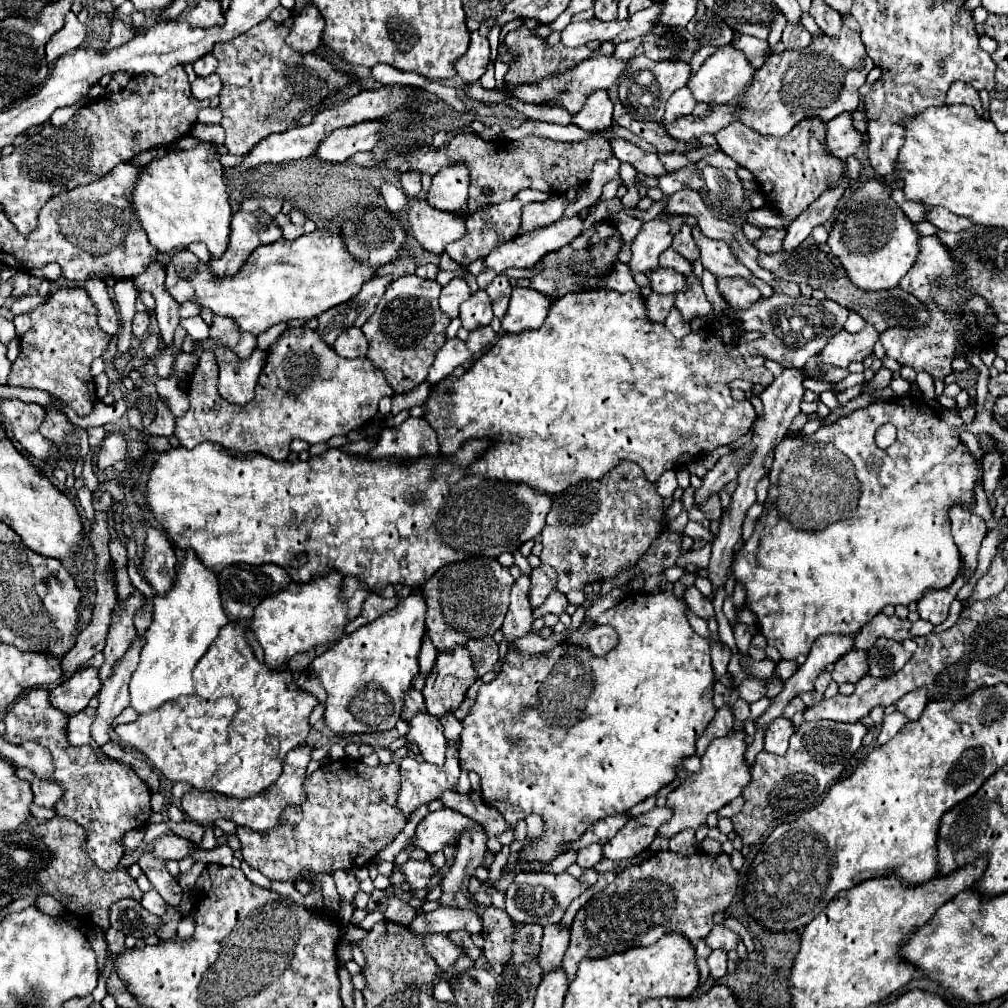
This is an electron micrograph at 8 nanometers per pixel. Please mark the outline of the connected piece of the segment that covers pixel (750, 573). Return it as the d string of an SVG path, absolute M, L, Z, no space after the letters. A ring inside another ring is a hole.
M905 398L905 400L889 400L889 402L883 402L883 400L875 400L873 404L861 408L861 410L853 410L849 416L843 416L839 418L835 424L831 426L823 426L819 428L815 434L811 436L805 436L805 438L799 438L799 436L793 436L793 438L785 438L783 442L779 442L775 446L775 460L773 462L787 462L787 458L795 458L795 450L799 450L799 446L807 446L807 442L813 442L813 446L817 446L815 450L815 466L837 466L837 464L843 464L843 470L851 470L851 466L855 466L855 478L859 478L859 502L855 502L855 510L851 510L851 518L839 518L839 522L831 522L831 526L823 526L823 530L795 530L795 526L791 526L791 522L787 522L787 518L779 518L779 482L771 482L769 486L769 496L765 500L765 514L759 518L759 524L757 524L757 532L761 534L753 534L743 550L735 556L733 560L733 570L735 570L735 578L739 582L745 584L747 588L747 608L753 610L757 614L757 626L759 626L759 632L767 638L767 644L777 648L781 658L785 660L797 660L801 654L807 656L811 652L811 644L823 636L823 634L857 634L867 622L873 620L873 616L877 616L887 604L891 606L897 606L897 604L911 604L911 602L917 602L923 598L923 594L931 588L947 588L957 576L959 576L959 570L961 570L961 554L951 538L951 522L949 522L949 508L953 504L959 504L961 508L973 508L975 506L975 484L981 480L981 472L983 472L983 466L979 460L973 458L973 454L969 452L969 448L957 440L955 436L955 430L953 426L949 426L939 414L935 414L935 410L927 404L927 402L915 402L919 398ZM883 424L895 424L897 428L897 440L893 446L889 448L879 448L875 444L875 432L879 426Z

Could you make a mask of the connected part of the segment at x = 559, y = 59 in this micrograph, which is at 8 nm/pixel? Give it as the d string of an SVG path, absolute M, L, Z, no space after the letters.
M519 26L519 28L515 28L513 32L509 32L505 36L507 50L515 54L515 62L509 64L509 72L505 76L505 84L507 86L517 86L521 82L539 82L539 80L543 80L549 74L559 74L561 70L573 68L575 64L583 62L595 48L601 46L599 42L589 42L589 44L579 46L579 48L565 48L563 44L547 48L545 42L543 42L543 38L537 38L533 34L525 34L525 32L529 32L529 28L527 26Z

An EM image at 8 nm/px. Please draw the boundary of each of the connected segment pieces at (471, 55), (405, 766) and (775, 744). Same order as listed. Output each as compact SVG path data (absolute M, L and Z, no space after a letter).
M471 32L471 42L469 42L469 50L455 62L455 70L457 76L461 76L465 82L477 82L485 70L489 60L489 42L485 36L481 36L479 32Z
M449 744L443 766L425 761L419 763L413 756L405 756L401 760L401 788L397 796L397 808L409 820L409 816L421 804L441 800L445 790L455 790L459 772L459 752L455 744Z
M777 718L771 722L765 730L765 740L763 740L763 750L769 754L783 756L789 746L789 736L793 734L793 724L787 718Z

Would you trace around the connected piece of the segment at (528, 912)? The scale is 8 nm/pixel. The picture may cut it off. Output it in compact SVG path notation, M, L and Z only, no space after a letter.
M519 872L505 892L505 912L515 924L529 924L529 922L535 922L541 926L557 924L563 918L567 906L583 892L585 892L585 886L567 872L563 874Z

